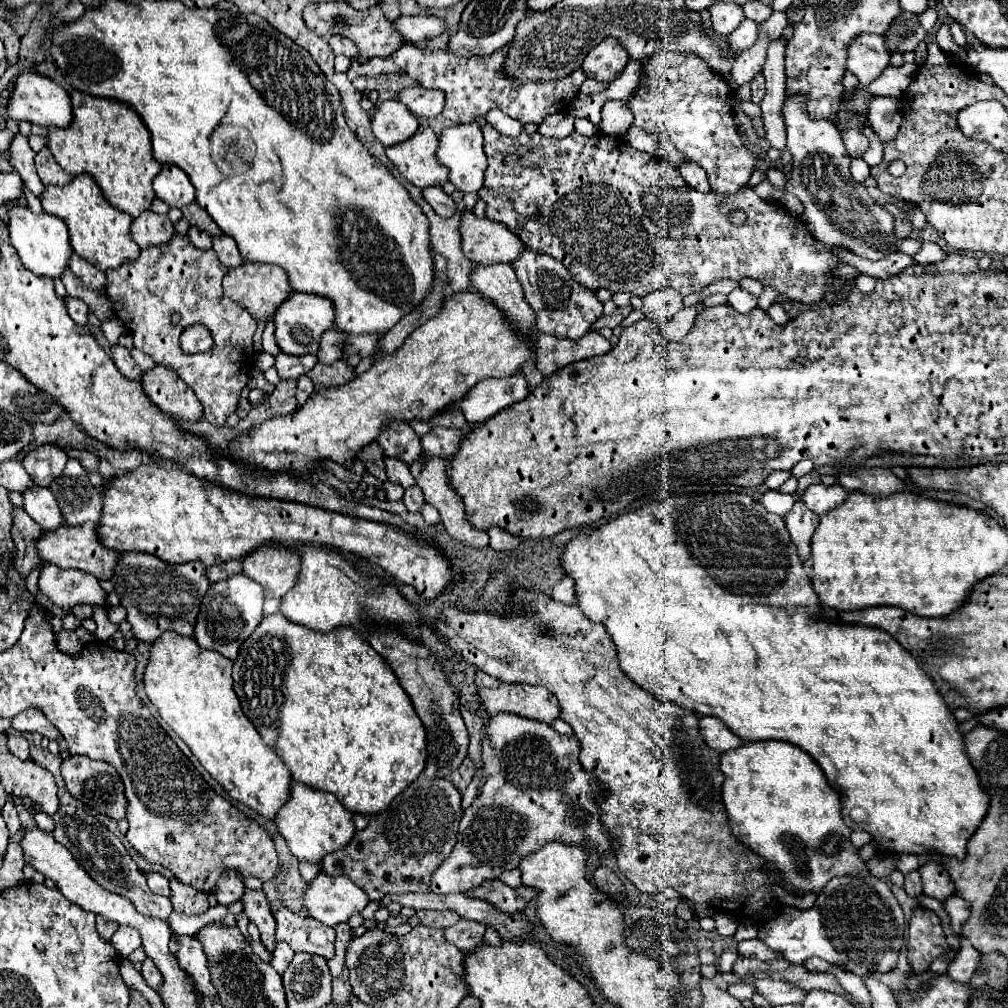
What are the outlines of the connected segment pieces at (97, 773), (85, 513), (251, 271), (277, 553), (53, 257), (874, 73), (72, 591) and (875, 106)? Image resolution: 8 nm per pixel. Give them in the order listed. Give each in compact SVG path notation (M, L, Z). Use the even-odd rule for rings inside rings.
M76 755L76 757L68 757L62 763L62 777L64 783L68 787L68 791L72 793L74 799L82 801L84 805L88 805L90 809L108 815L112 819L122 819L126 815L126 797L124 797L124 785L120 781L118 771L112 769L112 765L108 765L106 761L94 761L86 755Z
M68 461L62 475L50 483L62 515L68 525L80 525L86 521L100 521L100 495L90 485L84 467L78 461Z
M242 263L240 267L232 267L222 281L224 287L224 295L230 297L232 301L244 305L244 309L248 309L256 319L264 319L264 317L272 317L276 307L280 307L280 303L292 293L290 283L286 273L276 267L276 265L264 265L264 263Z
M266 543L242 559L242 571L264 587L266 597L280 599L296 583L300 557L284 545Z
M14 203L8 207L8 229L10 229L10 245L18 251L22 263L46 277L60 277L60 273L68 267L68 257L72 253L72 247L68 243L68 229L64 227L64 221L50 213L34 213L26 203Z
M860 33L852 39L852 43L848 45L848 59L846 59L846 67L858 77L860 83L868 85L872 83L890 63L890 53L884 47L884 39L880 35L872 35L872 33Z
M46 565L40 571L38 585L42 595L46 595L60 609L72 609L78 603L100 605L102 609L108 609L106 593L98 579L84 571L68 571L56 565Z
M876 97L868 109L868 123L886 145L896 139L902 121L902 101L896 97Z

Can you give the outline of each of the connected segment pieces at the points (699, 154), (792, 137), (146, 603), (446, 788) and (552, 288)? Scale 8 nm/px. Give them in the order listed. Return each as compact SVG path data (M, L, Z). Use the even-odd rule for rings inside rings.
M658 51L642 65L640 87L634 89L626 105L634 115L632 127L670 139L688 161L698 163L708 173L712 191L734 193L748 185L762 155L752 153L742 143L734 125L732 95L726 79L712 71L702 59L696 59L696 55Z
M786 95L782 115L786 123L788 151L792 153L788 191L802 201L802 221L808 225L808 231L812 231L812 235L824 245L840 245L872 261L878 261L892 251L902 251L914 257L920 251L920 239L896 239L892 235L894 217L880 209L862 185L854 185L850 177L852 157L848 157L836 125L830 119L812 119L806 105L806 95Z
M120 553L110 581L122 599L122 607L126 609L134 637L144 643L152 643L168 629L192 637L200 599L210 587L204 569L206 567L202 563L170 565L148 553Z
M418 777L404 793L400 793L386 811L370 815L366 829L356 831L352 841L340 849L324 855L320 863L320 871L326 875L346 875L352 879L362 891L368 893L370 901L380 901L388 893L426 893L430 891L432 873L440 867L444 859L450 857L456 835L458 823L462 819L462 795L448 779L426 779Z
M526 249L512 263L512 267L524 289L524 299L528 301L530 309L536 315L536 329L540 333L566 339L580 339L592 329L596 319L604 315L602 303L596 299L596 295L592 291L586 291L586 287L582 287L580 283L576 283L572 279L572 273L550 255Z

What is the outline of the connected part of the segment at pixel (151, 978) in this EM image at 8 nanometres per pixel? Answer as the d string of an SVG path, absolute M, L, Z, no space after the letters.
M149 957L142 963L141 975L147 985L152 987L154 991L158 991L162 987L162 983L164 983L164 977L162 977L160 969L154 965L152 959Z

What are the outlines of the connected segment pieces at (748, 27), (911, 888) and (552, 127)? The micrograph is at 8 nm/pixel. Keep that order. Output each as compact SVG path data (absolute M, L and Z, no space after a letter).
M744 19L730 35L728 39L732 39L732 47L740 47L740 49L748 49L758 41L758 23L752 19Z
M910 871L904 875L904 891L910 897L916 897L922 893L922 883L920 883L920 873L918 871Z
M570 113L568 115L550 115L538 125L538 133L544 137L564 139L572 133L572 123L574 123L574 117Z

